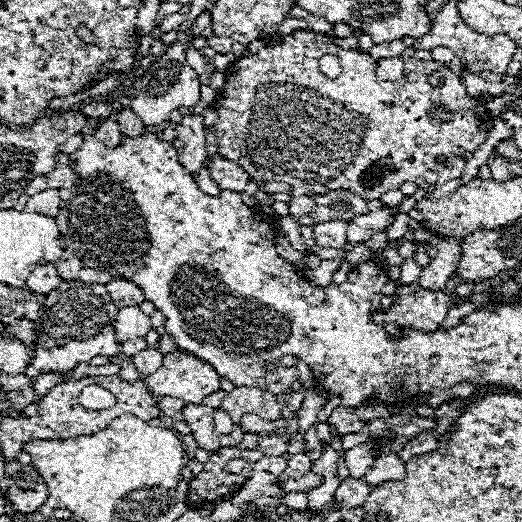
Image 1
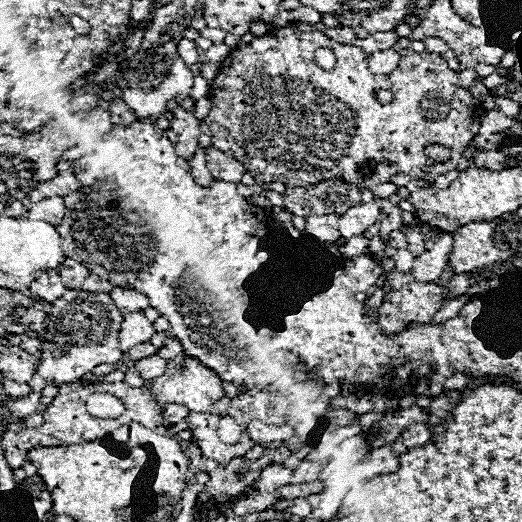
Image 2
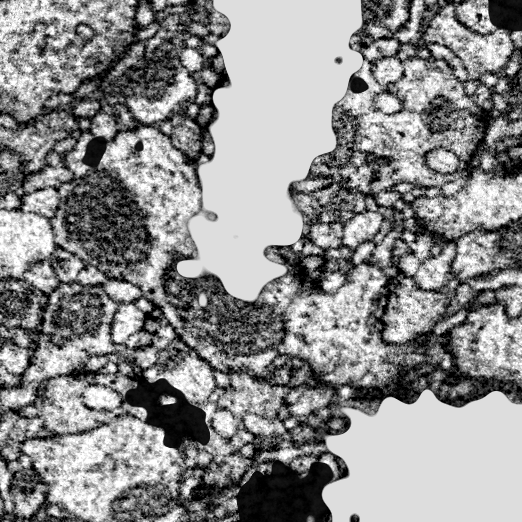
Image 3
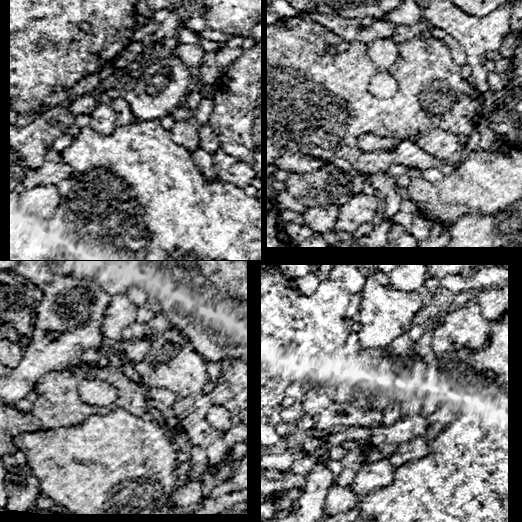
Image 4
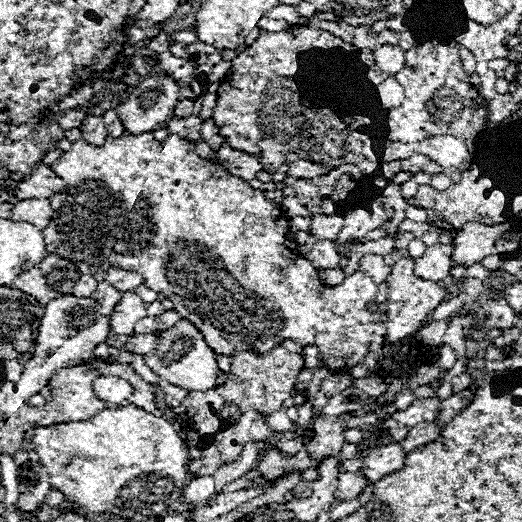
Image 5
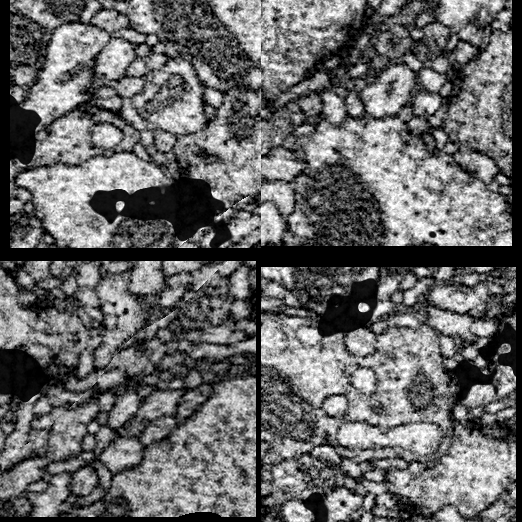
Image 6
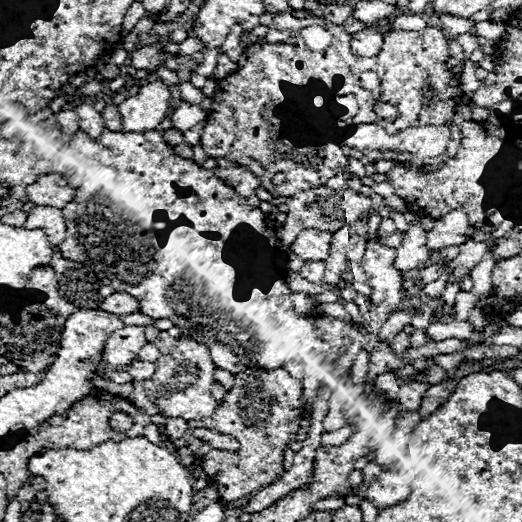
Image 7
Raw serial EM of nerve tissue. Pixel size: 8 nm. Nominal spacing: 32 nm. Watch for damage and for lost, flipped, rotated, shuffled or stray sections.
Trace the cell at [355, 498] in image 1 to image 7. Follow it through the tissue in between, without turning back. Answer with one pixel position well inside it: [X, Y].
[348, 519]

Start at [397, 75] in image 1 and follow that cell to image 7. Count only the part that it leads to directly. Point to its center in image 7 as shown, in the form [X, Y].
[368, 44]

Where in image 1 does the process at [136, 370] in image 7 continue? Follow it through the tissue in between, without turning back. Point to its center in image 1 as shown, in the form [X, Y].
[150, 361]

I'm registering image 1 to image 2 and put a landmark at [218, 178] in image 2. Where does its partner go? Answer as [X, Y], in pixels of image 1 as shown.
[223, 186]

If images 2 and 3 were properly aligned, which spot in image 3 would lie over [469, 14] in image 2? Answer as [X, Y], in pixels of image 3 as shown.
[474, 22]

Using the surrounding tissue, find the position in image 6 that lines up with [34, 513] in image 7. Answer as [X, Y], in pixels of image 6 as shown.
[21, 228]

